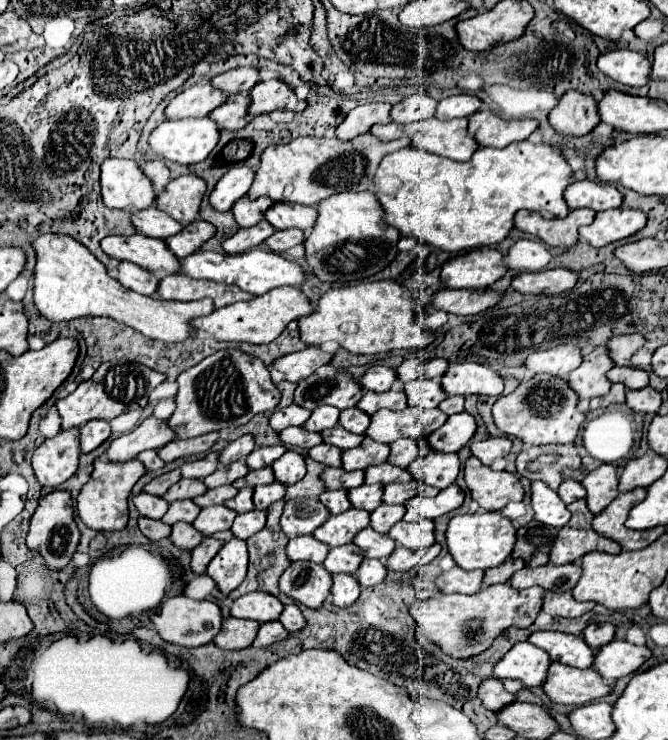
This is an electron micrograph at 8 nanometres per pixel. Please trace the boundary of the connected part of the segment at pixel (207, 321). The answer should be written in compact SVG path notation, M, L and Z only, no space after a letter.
M274 288L262 296L252 298L250 302L234 302L230 306L214 310L210 316L200 316L192 324L196 330L210 332L220 342L248 342L248 344L268 344L276 340L288 322L312 314L314 308L300 288Z

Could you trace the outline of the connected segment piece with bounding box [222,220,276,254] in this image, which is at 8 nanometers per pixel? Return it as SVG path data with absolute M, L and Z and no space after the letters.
M262 220L252 228L240 228L232 238L222 242L222 248L226 254L240 254L240 252L246 252L250 248L260 246L274 232L276 232L274 226L268 220Z

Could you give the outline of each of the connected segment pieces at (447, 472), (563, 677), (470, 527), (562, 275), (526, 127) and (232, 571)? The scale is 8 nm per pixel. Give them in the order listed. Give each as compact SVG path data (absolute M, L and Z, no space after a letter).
M428 454L424 458L418 458L408 468L414 478L426 486L436 488L448 488L460 470L458 454Z
M552 662L548 680L544 682L544 692L558 704L582 706L596 698L608 696L612 692L612 684L608 684L594 668L580 670L562 662Z
M500 512L458 514L448 522L448 530L446 530L448 552L462 570L476 570L476 568L488 570L500 566L510 558L514 538L516 538L516 530L512 522L504 518Z
M552 268L542 272L524 272L514 276L512 288L522 294L562 294L574 288L578 274L566 268Z
M488 108L478 110L470 116L470 136L480 142L480 146L504 148L512 142L526 140L538 128L538 120L522 118L522 120L504 120Z
M232 538L226 542L206 568L206 574L216 582L218 590L228 596L244 580L248 570L246 542Z

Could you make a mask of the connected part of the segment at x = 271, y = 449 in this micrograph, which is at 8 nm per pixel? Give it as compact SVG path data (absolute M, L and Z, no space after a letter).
M264 446L264 448L254 448L248 458L246 458L246 466L248 470L258 470L258 468L266 468L270 466L274 460L278 460L284 454L284 446Z

